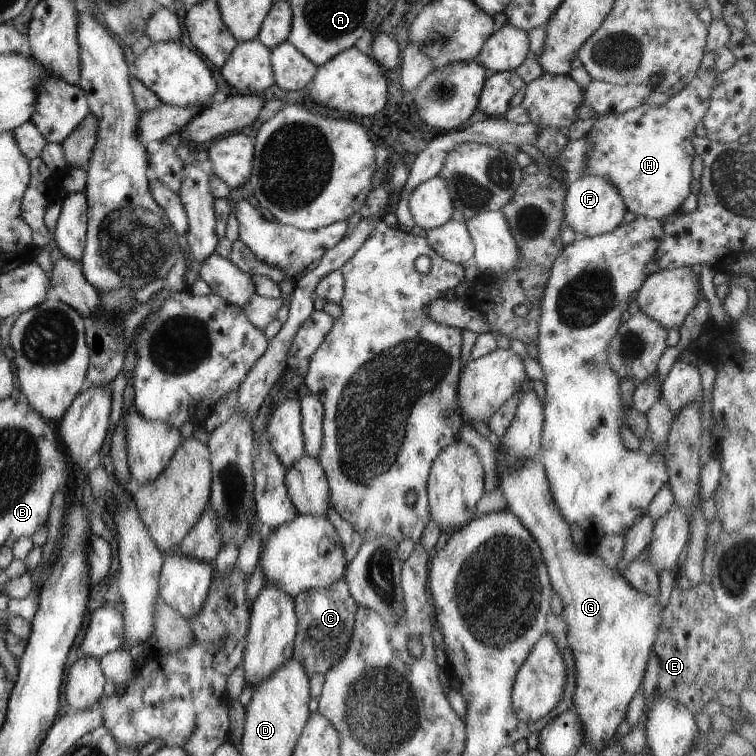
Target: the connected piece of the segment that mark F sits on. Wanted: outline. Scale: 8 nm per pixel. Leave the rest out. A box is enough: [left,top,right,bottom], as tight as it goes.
[563,174,627,237]

